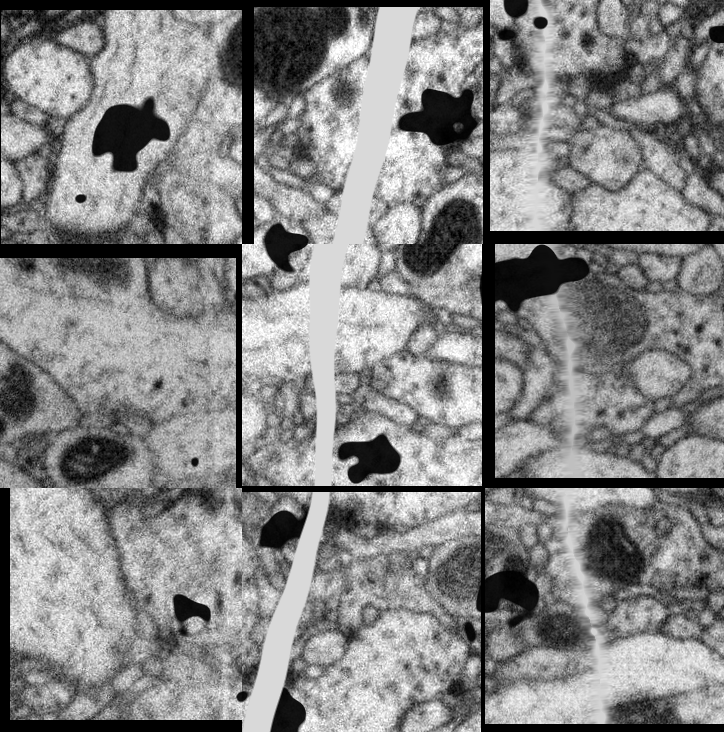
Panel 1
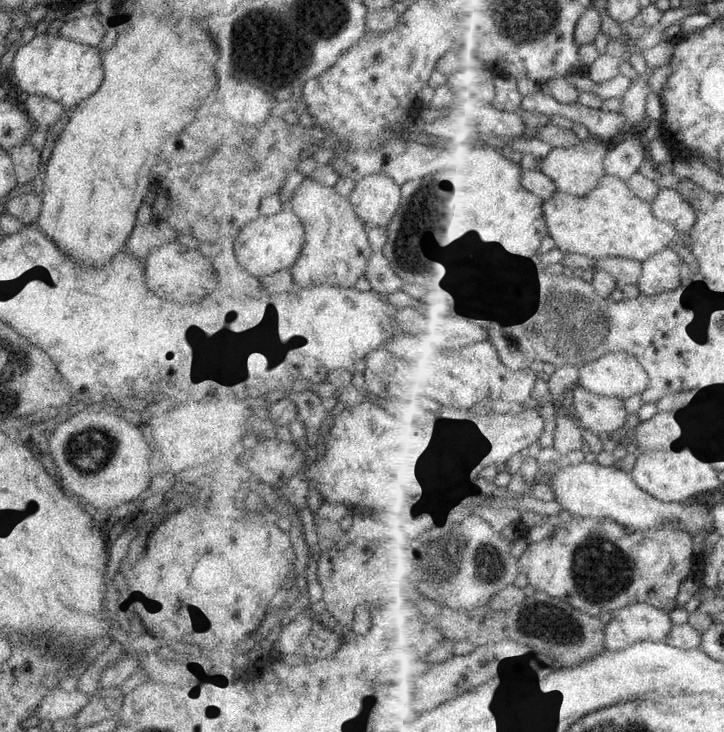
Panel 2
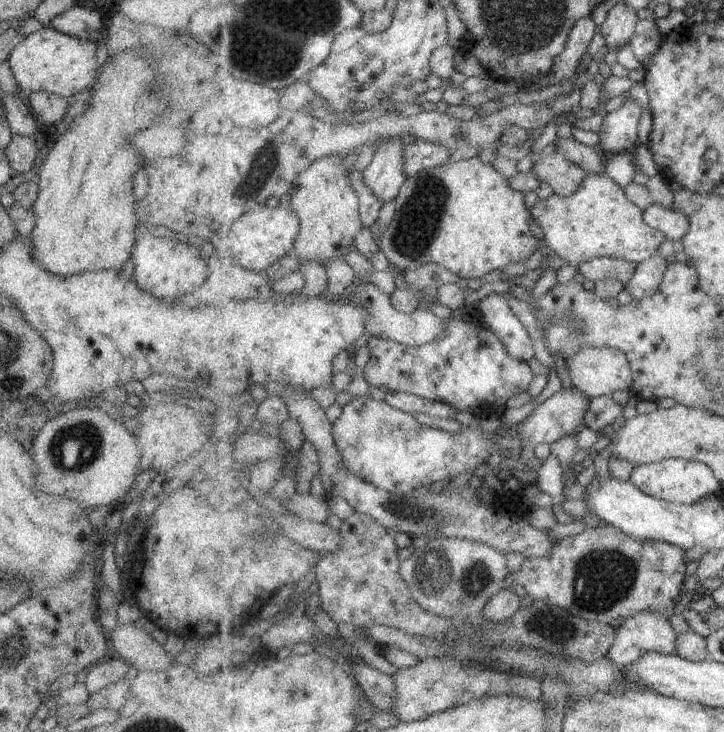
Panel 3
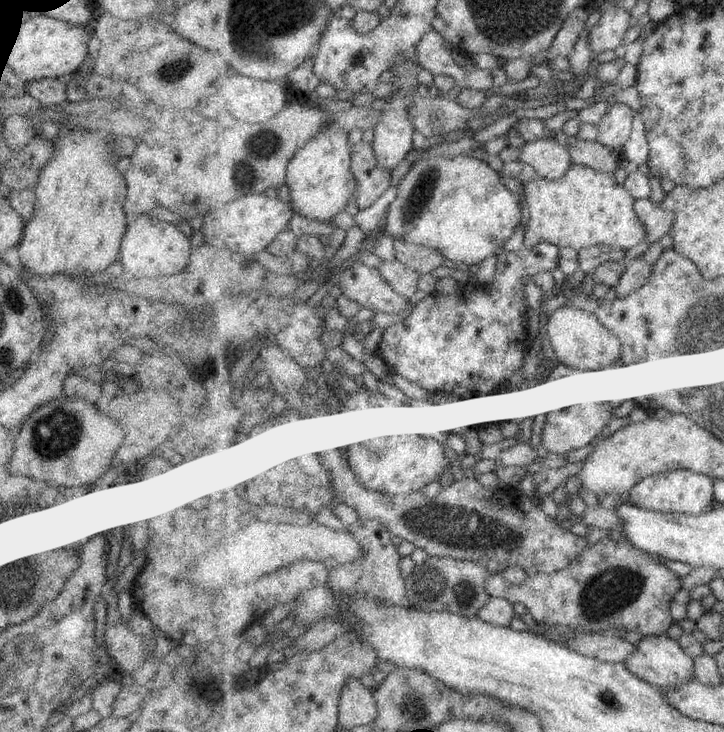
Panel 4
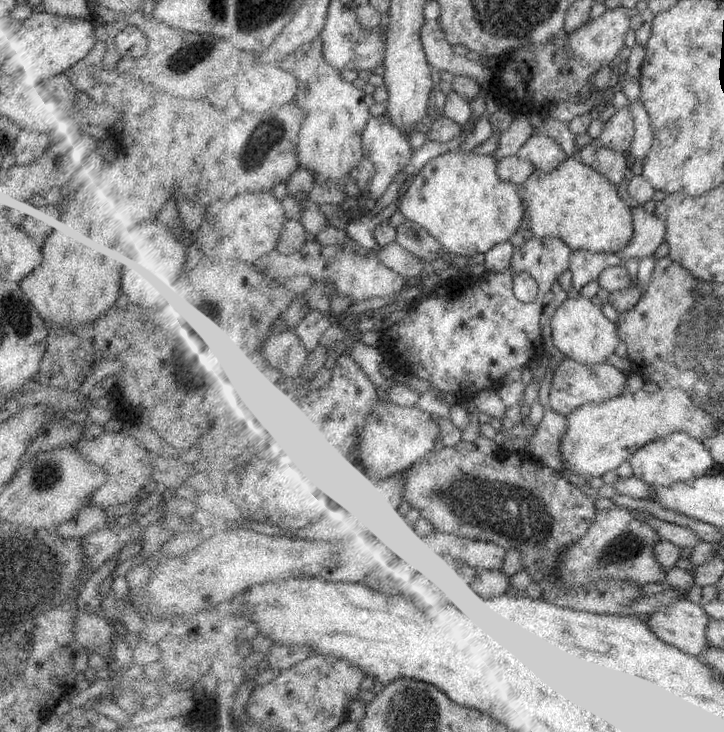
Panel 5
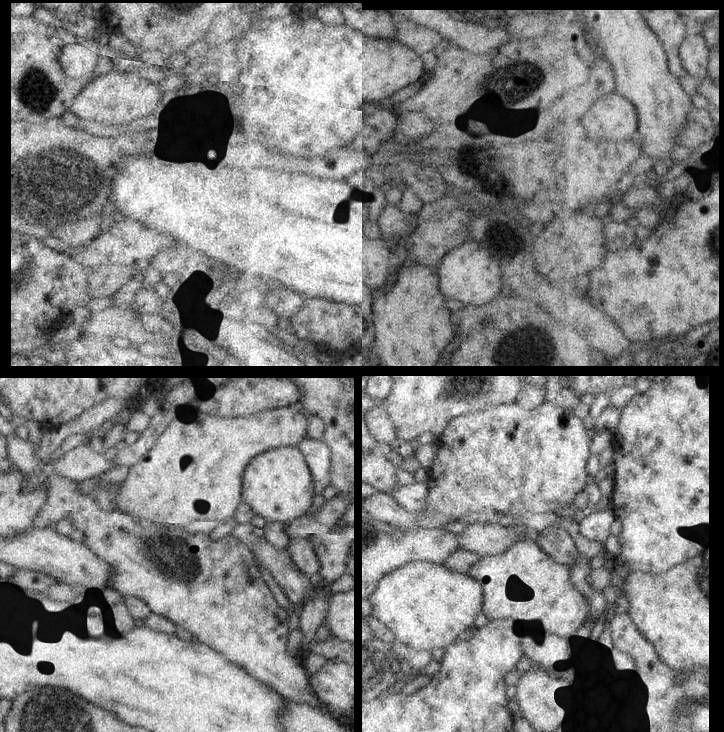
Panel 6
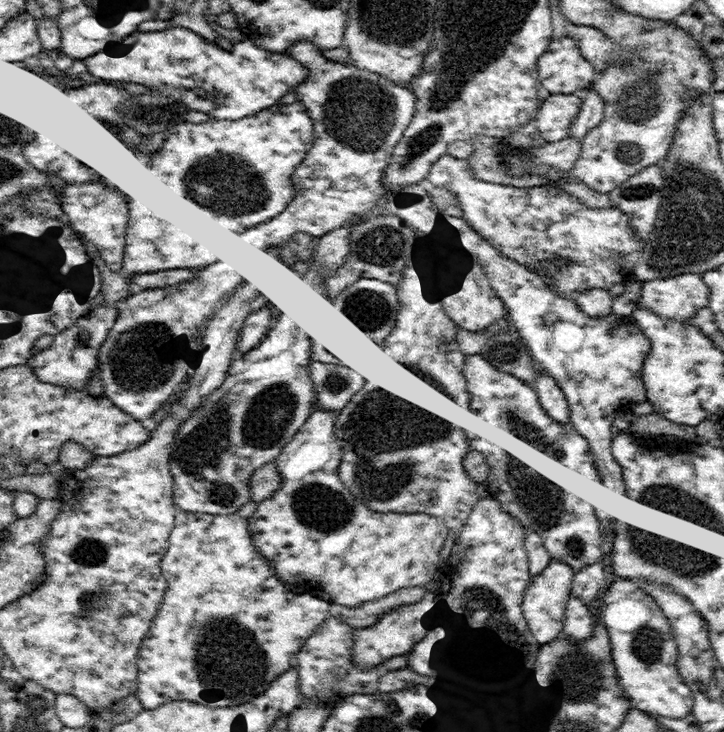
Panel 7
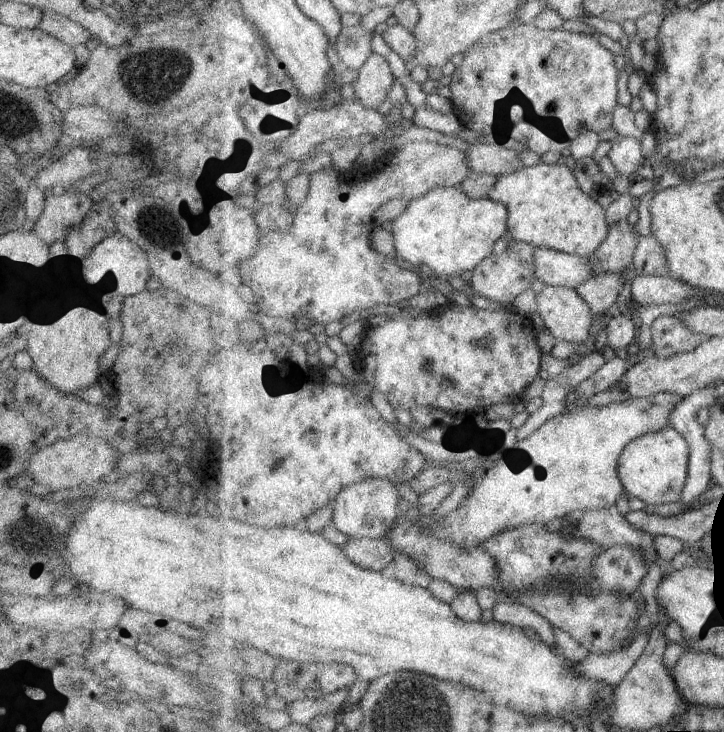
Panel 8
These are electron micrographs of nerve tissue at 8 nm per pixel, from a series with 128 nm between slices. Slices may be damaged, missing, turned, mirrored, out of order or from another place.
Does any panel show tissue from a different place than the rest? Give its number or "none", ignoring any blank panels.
7

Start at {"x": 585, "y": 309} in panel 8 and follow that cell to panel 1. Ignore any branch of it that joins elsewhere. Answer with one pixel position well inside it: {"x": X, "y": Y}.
{"x": 661, "y": 374}

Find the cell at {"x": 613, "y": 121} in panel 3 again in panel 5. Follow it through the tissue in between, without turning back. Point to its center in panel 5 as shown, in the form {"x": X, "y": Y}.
{"x": 619, "y": 133}

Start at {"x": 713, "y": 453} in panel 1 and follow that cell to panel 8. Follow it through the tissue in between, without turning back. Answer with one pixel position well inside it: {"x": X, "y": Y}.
{"x": 655, "y": 469}

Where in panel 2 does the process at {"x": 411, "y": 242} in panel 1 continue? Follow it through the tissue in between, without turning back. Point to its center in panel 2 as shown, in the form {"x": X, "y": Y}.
{"x": 378, "y": 198}

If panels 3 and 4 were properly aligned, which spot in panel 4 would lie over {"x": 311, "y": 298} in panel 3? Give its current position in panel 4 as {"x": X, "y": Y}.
{"x": 306, "y": 279}

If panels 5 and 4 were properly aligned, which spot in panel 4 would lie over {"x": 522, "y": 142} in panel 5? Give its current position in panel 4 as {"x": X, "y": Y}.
{"x": 515, "y": 147}

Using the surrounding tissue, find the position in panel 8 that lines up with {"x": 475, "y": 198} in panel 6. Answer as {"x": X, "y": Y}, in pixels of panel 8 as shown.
{"x": 132, "y": 190}

